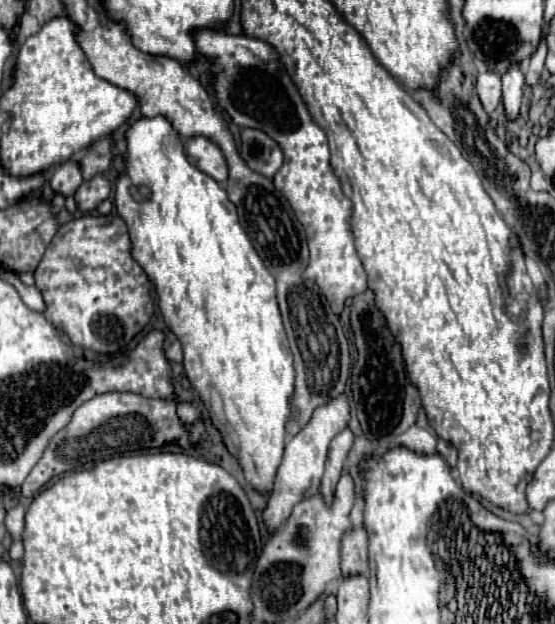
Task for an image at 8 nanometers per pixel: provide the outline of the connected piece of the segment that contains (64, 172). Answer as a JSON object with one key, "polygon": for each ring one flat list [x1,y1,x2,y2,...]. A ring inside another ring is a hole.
{"polygon":[[68,160,66,164,62,164,60,168,56,168,52,172,52,178,50,178,50,186,56,194,62,194,64,198,66,196,72,196,78,186,82,182,82,176,80,176,80,164,76,160]]}

